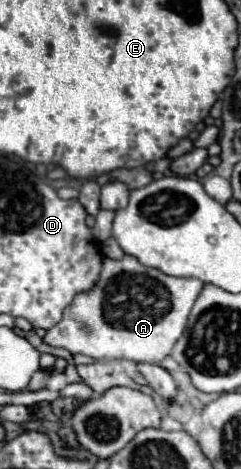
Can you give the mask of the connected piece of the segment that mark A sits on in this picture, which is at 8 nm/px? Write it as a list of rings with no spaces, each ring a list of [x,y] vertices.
[[[124,255],[120,261],[104,259],[104,267],[96,287],[80,293],[64,311],[58,325],[46,331],[44,343],[68,349],[72,355],[82,353],[94,359],[130,359],[144,363],[160,363],[170,355],[196,297],[202,293],[200,279],[180,279],[164,275]]]

